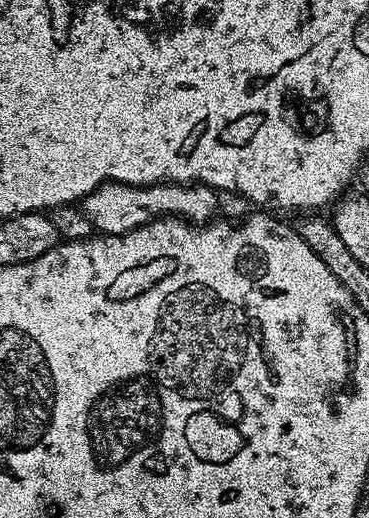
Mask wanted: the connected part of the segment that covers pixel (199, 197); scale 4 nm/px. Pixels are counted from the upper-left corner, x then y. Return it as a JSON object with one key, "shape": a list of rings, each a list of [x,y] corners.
{"shape":[[[105,183],[85,197],[82,208],[90,219],[93,230],[105,237],[117,237],[147,225],[158,217],[175,215],[181,219],[204,219],[216,201],[217,190],[211,185],[196,183],[189,187],[184,183],[161,183],[159,185],[118,185]]]}

